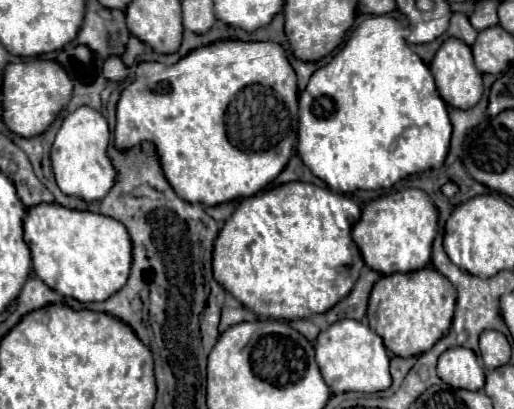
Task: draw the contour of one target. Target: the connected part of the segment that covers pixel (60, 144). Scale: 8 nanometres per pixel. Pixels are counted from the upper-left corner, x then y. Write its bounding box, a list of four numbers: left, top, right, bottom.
[52,106,114,202]

